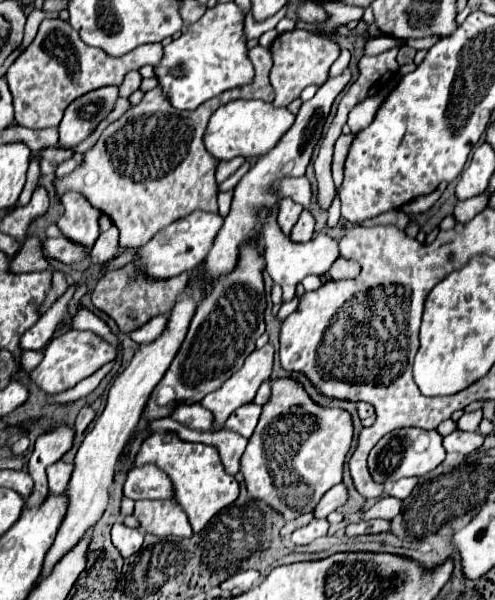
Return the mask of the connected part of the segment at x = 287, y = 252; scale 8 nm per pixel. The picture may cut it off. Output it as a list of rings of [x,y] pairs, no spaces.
[[[265,207],[261,211],[261,233],[263,233],[263,245],[265,245],[265,263],[269,263],[269,275],[275,283],[283,289],[283,301],[291,301],[297,291],[297,283],[303,281],[305,275],[323,275],[329,271],[333,261],[339,257],[339,245],[329,235],[317,235],[309,243],[293,243],[289,237],[285,237],[279,231],[277,225],[277,207]]]

